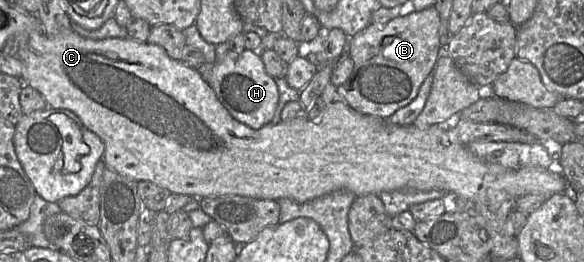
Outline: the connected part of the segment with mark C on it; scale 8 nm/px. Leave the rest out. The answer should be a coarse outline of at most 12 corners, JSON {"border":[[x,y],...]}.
{"border":[[30,33],[20,79],[107,167],[193,198],[548,199],[446,125],[325,108],[253,129],[132,38]]}

